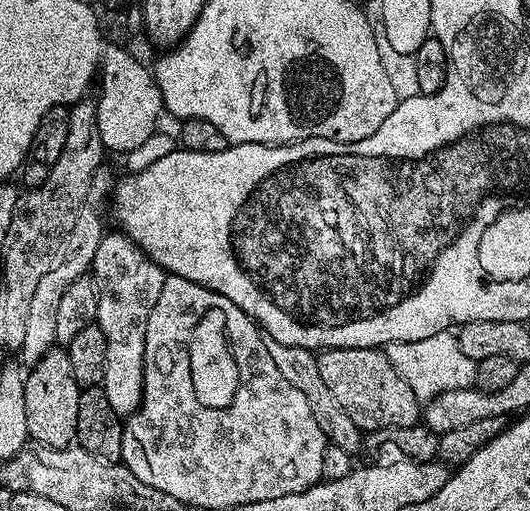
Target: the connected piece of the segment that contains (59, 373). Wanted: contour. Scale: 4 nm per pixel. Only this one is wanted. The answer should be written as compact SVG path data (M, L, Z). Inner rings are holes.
M65 348L49 349L35 365L29 366L24 381L25 410L27 412L29 440L49 449L64 449L77 438L76 411L80 407L80 387L72 375L72 359Z

